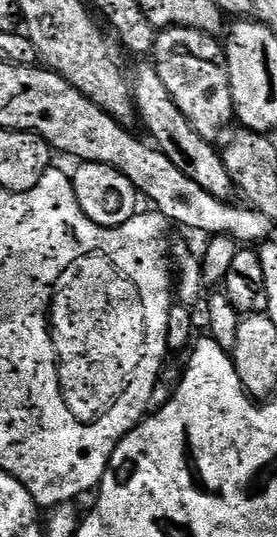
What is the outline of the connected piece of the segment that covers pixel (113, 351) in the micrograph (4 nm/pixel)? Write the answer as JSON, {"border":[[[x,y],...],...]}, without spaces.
{"border":[[[89,255],[84,259],[78,259],[75,263],[71,263],[67,267],[67,271],[63,271],[63,275],[59,275],[57,288],[53,291],[53,303],[49,310],[49,324],[53,334],[53,346],[57,352],[57,374],[59,375],[63,399],[67,403],[71,415],[75,415],[75,419],[86,423],[97,421],[105,414],[108,414],[110,409],[114,408],[119,398],[119,389],[125,388],[131,383],[131,379],[139,367],[139,359],[143,359],[145,332],[147,331],[147,319],[145,318],[145,304],[143,303],[143,299],[139,295],[135,283],[131,283],[129,276],[108,256],[101,255],[96,257]]]}

